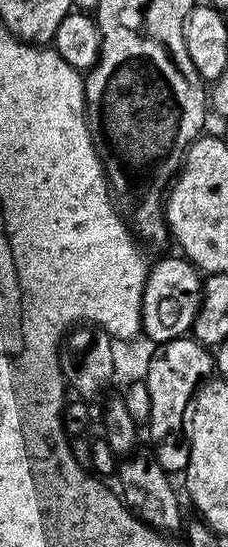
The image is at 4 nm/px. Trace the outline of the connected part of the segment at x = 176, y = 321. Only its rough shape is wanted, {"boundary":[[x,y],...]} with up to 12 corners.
{"boundary":[[185,257],[146,273],[141,334],[183,338],[202,304],[204,279]]}

